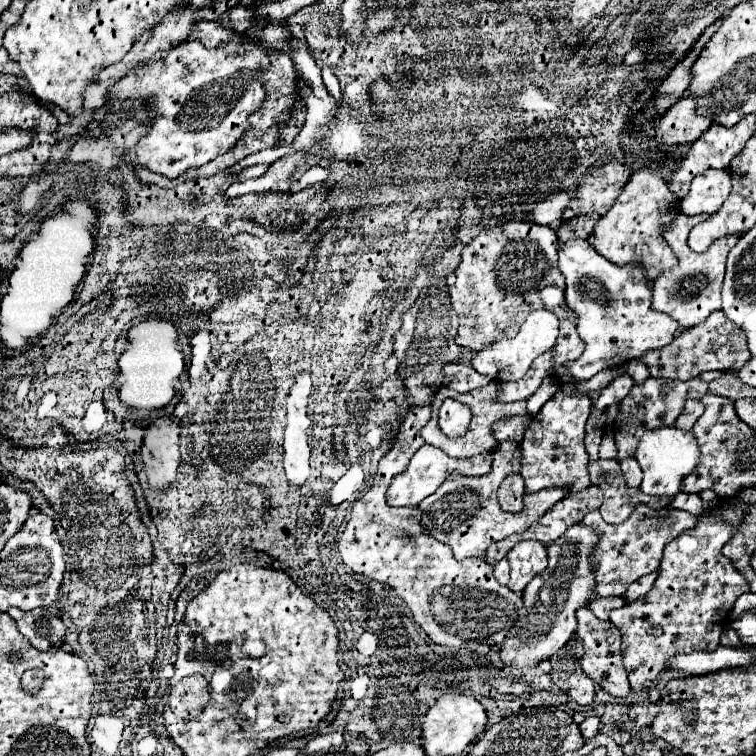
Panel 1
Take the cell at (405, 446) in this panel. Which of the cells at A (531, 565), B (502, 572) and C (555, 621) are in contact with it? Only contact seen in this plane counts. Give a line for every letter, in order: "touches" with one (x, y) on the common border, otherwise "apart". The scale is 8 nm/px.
A: touches (513, 589)
B: touches (496, 578)
C: touches (516, 619)

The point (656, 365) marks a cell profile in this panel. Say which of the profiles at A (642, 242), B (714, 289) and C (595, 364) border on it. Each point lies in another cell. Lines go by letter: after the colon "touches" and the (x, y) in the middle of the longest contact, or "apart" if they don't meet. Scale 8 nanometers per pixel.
A: apart
B: touches (701, 321)
C: touches (659, 347)

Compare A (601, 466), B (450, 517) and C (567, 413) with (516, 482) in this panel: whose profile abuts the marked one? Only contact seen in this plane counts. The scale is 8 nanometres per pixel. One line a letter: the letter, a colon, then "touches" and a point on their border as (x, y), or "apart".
A: apart
B: touches (498, 498)
C: touches (523, 482)

